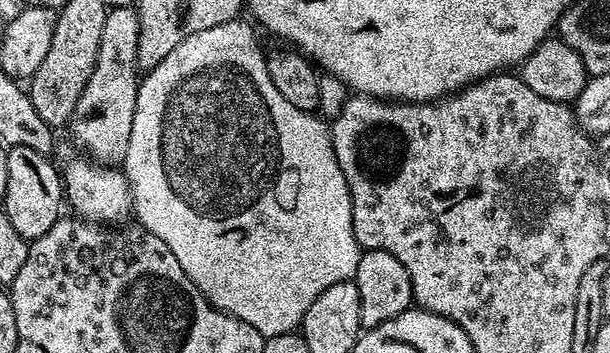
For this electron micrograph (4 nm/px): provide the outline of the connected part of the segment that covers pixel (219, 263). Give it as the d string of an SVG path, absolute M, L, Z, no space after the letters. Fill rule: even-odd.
M239 17L232 21L224 21L224 25L216 25L212 29L204 29L201 33L192 33L160 65L141 76L136 97L136 113L132 117L132 137L128 137L128 153L124 160L126 180L130 186L130 196L134 199L133 214L138 214L137 222L146 227L168 249L176 261L180 261L180 269L188 273L192 285L200 289L200 293L211 305L226 315L236 317L252 329L256 329L264 337L276 333L298 331L302 325L304 313L308 313L312 301L340 281L353 279L360 265L363 248L356 241L356 233L352 229L352 197L348 193L348 181L344 181L344 169L336 161L336 153L332 149L330 128L317 114L296 109L272 85L272 77L268 77L268 65L264 47L258 44L259 32Z

